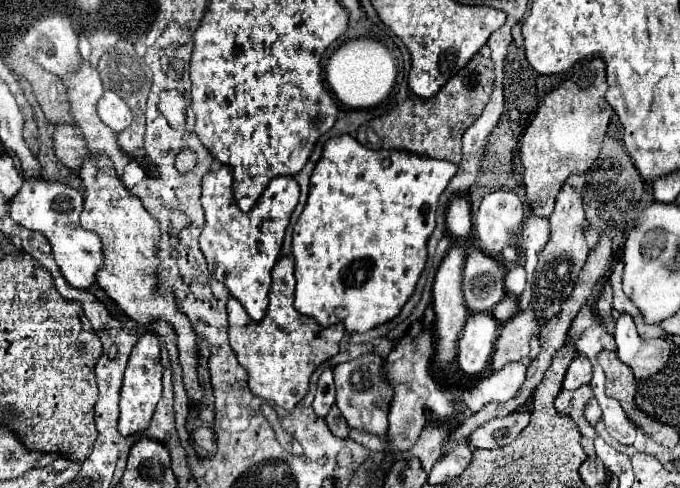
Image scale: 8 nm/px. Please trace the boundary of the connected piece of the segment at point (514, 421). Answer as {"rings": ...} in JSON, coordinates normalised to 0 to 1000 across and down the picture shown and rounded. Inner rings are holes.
{"rings":[[[757,842],[746,855],[725,859],[707,875],[701,875],[684,908],[693,916],[707,916],[707,920],[731,920],[740,912],[749,912],[769,875],[778,867],[778,846],[775,842]]]}

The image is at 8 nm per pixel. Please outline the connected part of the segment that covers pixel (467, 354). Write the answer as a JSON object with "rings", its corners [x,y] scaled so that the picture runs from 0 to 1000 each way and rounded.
{"rings":[[[693,641],[672,699],[672,744],[687,768],[707,768],[722,740],[734,666],[719,641]]]}

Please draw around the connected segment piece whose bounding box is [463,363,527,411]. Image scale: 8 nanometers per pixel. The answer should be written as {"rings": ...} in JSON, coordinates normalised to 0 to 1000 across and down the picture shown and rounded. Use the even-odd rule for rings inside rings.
{"rings":[[[749,744],[737,760],[704,777],[699,793],[681,801],[684,830],[690,830],[693,842],[704,842],[722,822],[746,822],[757,814],[757,805],[772,781],[772,756],[775,752],[769,744]]]}

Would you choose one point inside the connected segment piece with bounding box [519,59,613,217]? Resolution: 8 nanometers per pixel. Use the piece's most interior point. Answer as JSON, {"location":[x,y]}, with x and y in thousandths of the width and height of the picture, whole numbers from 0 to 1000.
{"location":[829,285]}

